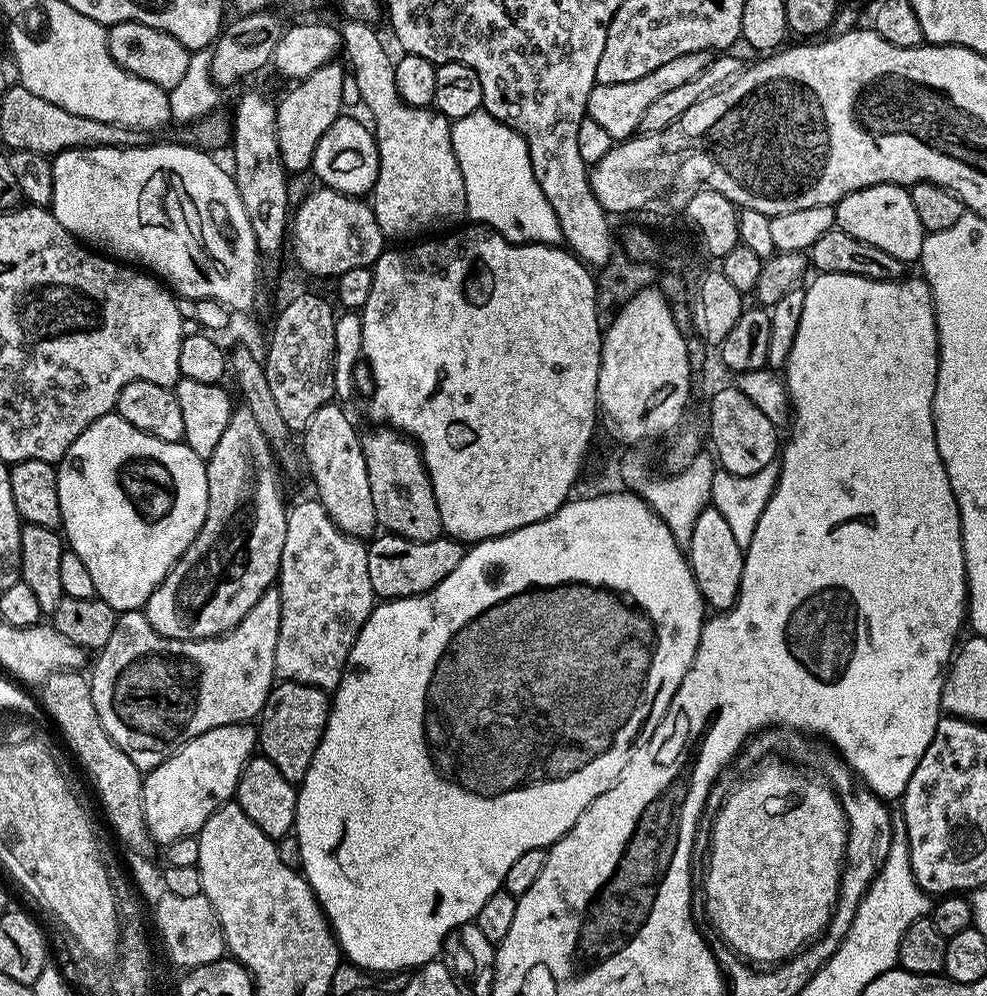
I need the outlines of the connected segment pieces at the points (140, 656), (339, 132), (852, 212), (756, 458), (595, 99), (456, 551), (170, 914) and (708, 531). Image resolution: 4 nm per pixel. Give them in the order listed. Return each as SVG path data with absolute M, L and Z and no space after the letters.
M276 586L268 588L262 598L254 602L250 614L246 614L238 626L210 640L171 640L150 626L143 611L119 613L114 634L110 634L110 642L99 649L97 656L100 657L90 671L94 710L98 710L106 734L110 734L118 750L146 774L163 760L169 760L186 742L198 738L198 734L206 734L206 730L255 721L277 679L276 647L281 618L280 589Z
M342 114L334 126L322 134L322 142L318 142L318 150L314 150L311 166L311 171L316 172L323 187L341 196L357 198L367 197L371 193L378 178L378 170L379 152L373 129L367 123L364 125L362 121L355 120L352 114Z
M875 184L846 194L834 207L836 227L850 234L850 238L870 242L870 246L878 246L878 250L894 254L894 258L898 258L901 262L919 261L926 233L922 222L918 222L911 191L905 185Z
M735 386L720 388L713 394L708 404L708 432L712 435L711 451L719 467L730 474L755 474L777 459L777 425L772 424L770 418L766 418L766 414L762 414L762 410L758 410L758 406L754 406L754 402Z
M691 52L682 58L674 58L674 62L666 62L666 66L658 66L646 78L634 78L634 82L618 82L617 84L596 84L590 90L587 119L598 122L610 134L613 142L627 140L639 129L642 114L650 110L654 98L666 94L666 90L674 90L674 86L682 86L690 82L690 78L698 78L702 70L706 70L710 56L706 52Z
M380 534L371 543L367 545L370 586L373 593L384 600L424 595L434 586L438 586L438 582L442 582L442 578L446 578L446 574L450 574L450 570L454 570L458 562L462 562L466 551L461 541L443 534L430 542L414 542L401 536Z
M164 894L161 897L156 904L156 928L160 931L160 940L164 943L169 958L180 970L191 970L215 960L225 959L224 931L214 906L204 895L178 898Z
M709 506L702 510L694 523L690 546L686 551L688 565L694 574L694 582L700 591L705 605L716 612L727 612L734 606L738 598L738 590L742 582L742 566L744 565L744 549L740 548L729 523L716 507Z

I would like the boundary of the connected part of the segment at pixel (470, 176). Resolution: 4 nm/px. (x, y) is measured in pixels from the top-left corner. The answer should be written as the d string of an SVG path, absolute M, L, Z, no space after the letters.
M487 114L467 116L455 121L451 127L454 154L461 167L462 178L465 179L467 215L472 216L473 221L488 225L495 232L501 232L514 244L559 245L564 235L558 226L558 218L534 178L528 147L519 134L510 126L498 122L498 118Z

